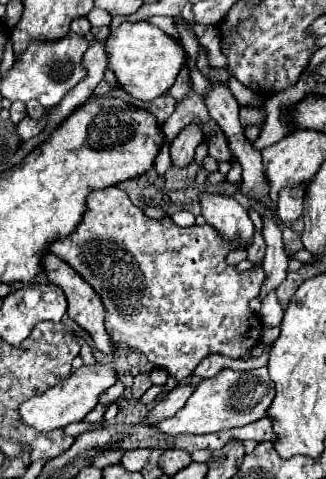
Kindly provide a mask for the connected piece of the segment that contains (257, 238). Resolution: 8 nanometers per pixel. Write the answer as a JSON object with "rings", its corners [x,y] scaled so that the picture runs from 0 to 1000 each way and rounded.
{"rings":[[[782,482],[776,503],[764,507],[764,545],[782,549],[782,553],[794,553],[801,541],[807,541],[807,532],[813,532],[813,503],[807,503],[801,482]]]}

